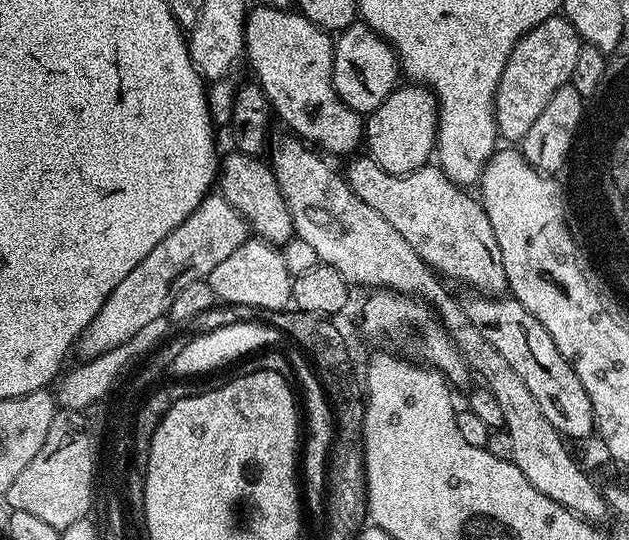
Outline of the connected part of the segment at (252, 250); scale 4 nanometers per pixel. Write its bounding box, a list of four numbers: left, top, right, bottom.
[208,238,292,312]

